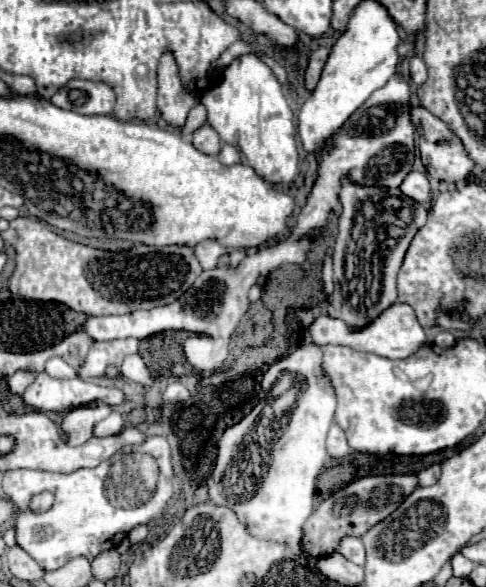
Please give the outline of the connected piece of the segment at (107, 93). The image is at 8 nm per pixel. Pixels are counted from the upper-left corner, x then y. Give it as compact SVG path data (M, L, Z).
M70 80L50 98L50 102L78 114L112 114L116 96L114 90L104 82Z

